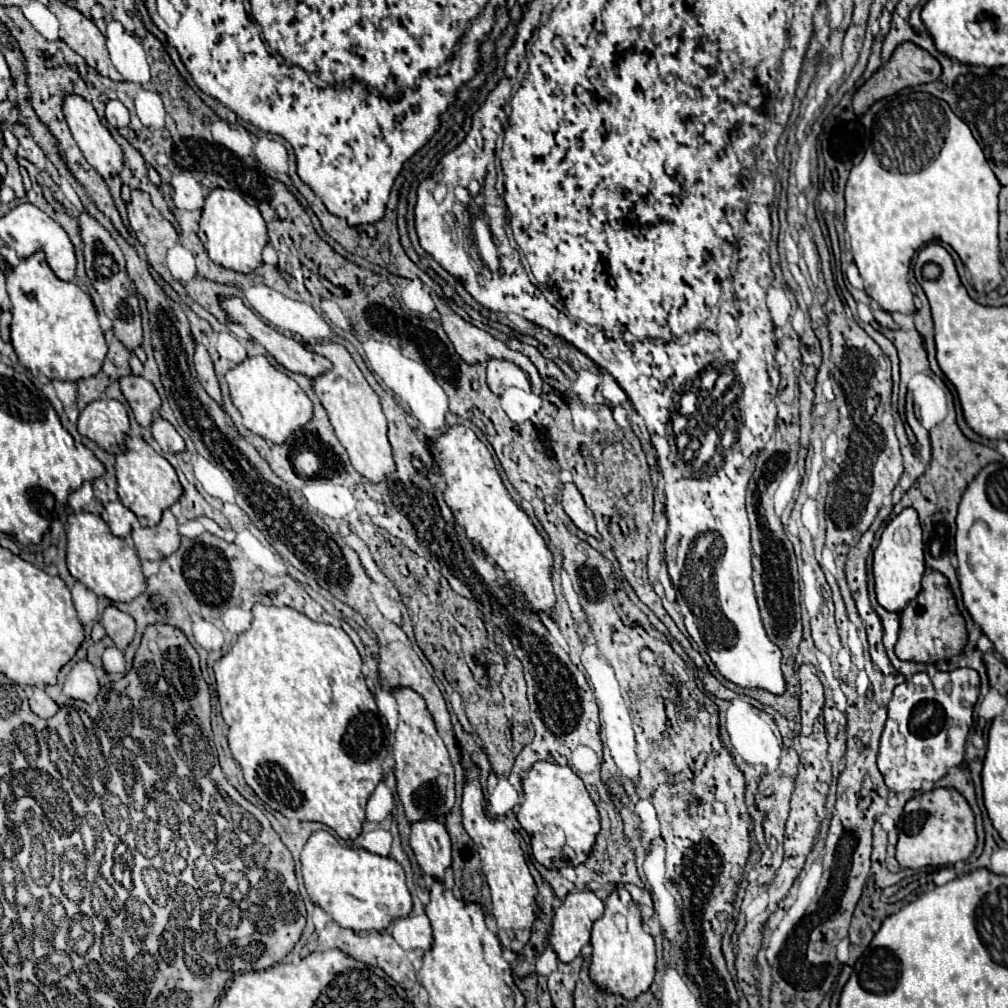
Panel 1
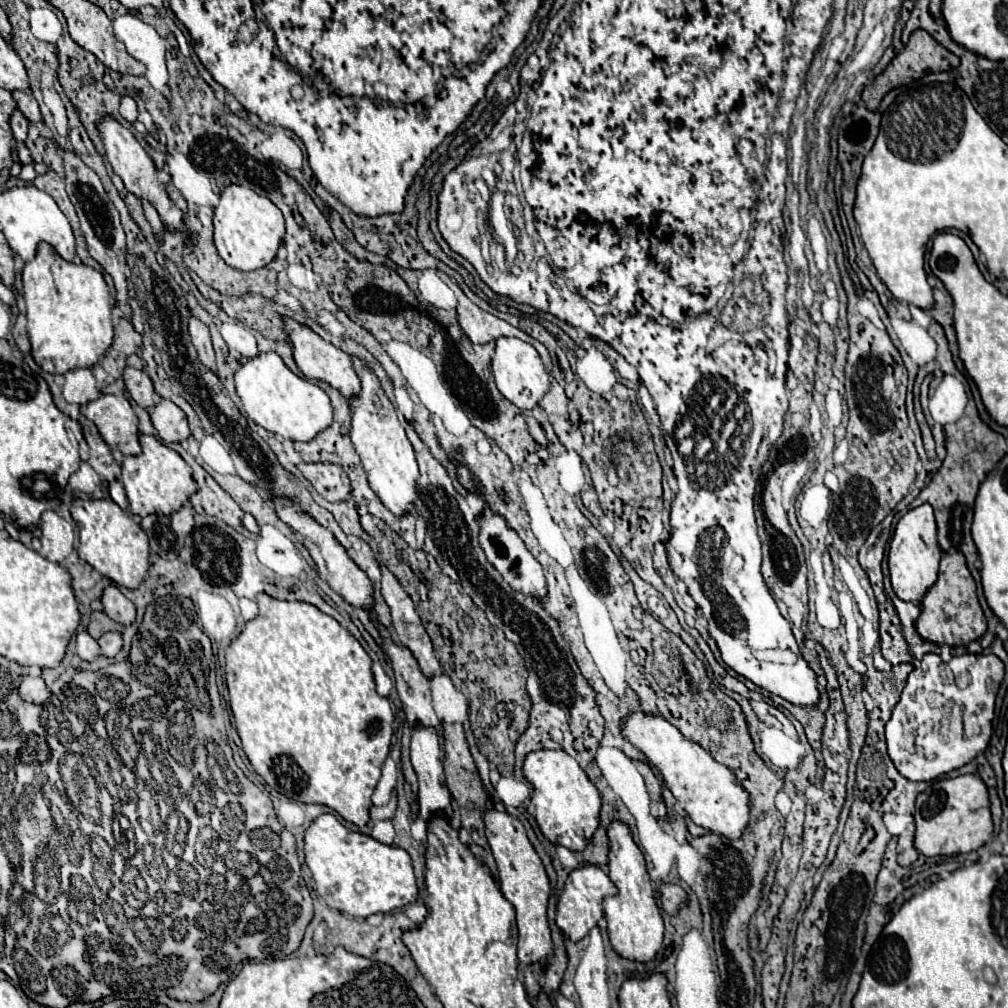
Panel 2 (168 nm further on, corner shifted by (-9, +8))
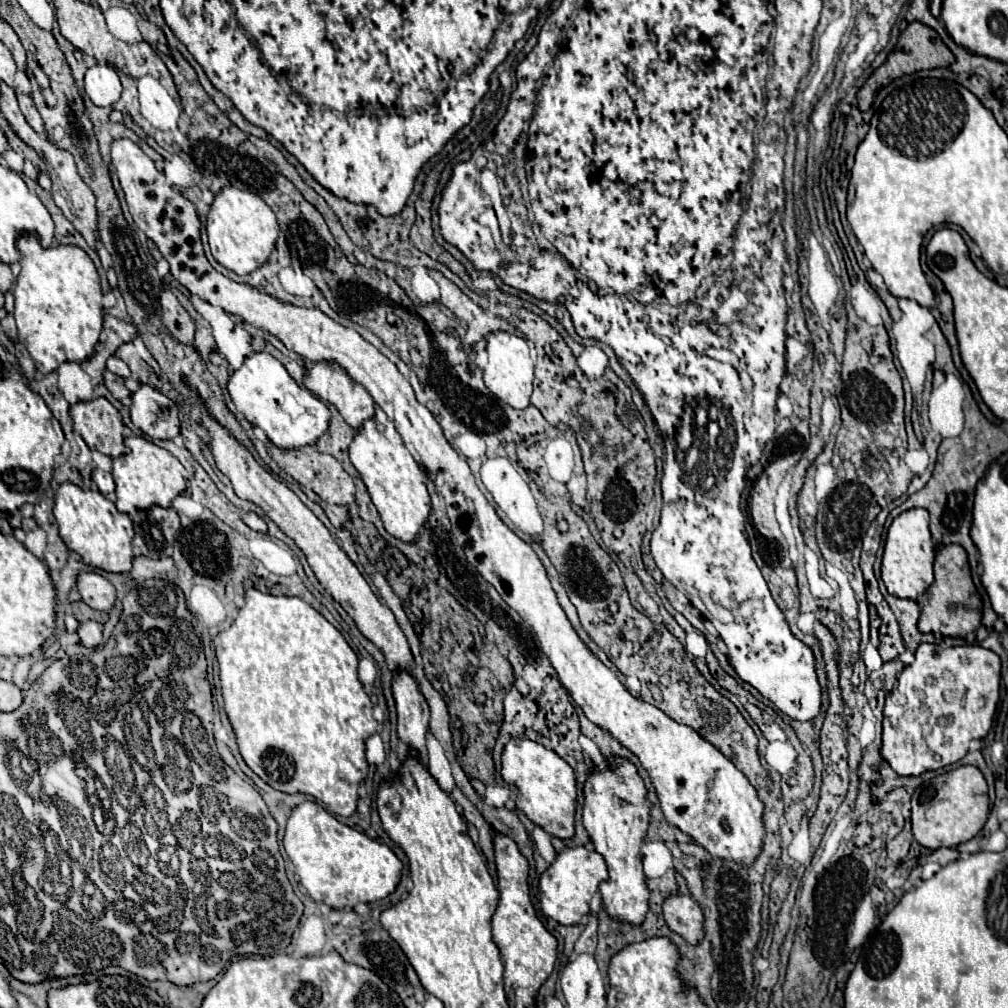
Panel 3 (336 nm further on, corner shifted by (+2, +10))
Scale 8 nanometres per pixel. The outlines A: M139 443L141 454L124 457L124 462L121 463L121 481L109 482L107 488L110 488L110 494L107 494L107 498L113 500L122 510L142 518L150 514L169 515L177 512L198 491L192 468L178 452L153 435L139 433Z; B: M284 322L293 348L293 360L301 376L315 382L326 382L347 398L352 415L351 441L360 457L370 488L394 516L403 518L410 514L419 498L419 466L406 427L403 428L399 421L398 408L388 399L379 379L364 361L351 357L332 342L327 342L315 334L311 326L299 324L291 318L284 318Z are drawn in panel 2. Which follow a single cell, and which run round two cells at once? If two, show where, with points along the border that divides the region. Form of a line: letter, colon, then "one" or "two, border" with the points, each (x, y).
A: two, border (121, 481), (126, 496), (129, 510)
B: two, border (352, 357), (353, 370), (360, 381), (360, 391), (348, 401)

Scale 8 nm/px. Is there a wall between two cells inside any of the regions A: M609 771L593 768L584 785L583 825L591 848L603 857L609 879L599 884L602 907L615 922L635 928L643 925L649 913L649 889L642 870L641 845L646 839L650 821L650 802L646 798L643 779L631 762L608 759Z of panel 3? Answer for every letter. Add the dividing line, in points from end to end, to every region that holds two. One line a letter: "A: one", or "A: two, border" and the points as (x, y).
A: one

